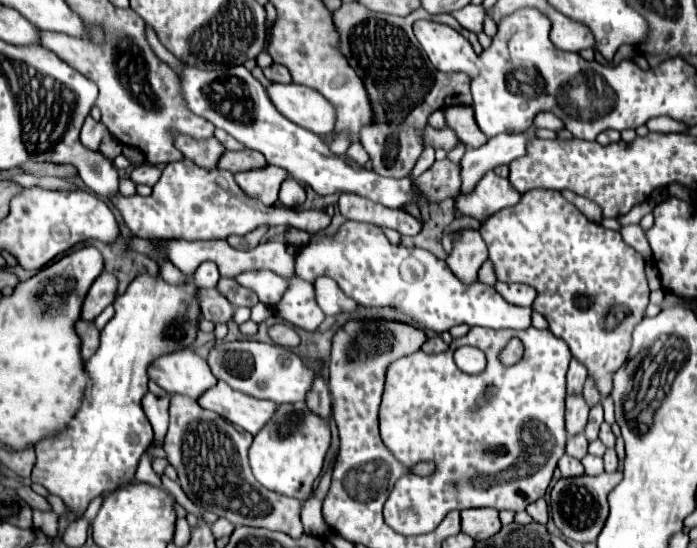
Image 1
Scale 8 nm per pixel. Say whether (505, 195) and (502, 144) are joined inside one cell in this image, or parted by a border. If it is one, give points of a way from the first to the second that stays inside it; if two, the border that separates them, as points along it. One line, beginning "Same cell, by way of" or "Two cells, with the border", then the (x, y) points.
Two cells, with the border (459, 195), (471, 194), (474, 191), (474, 188), (476, 188), (477, 183), (480, 182), (480, 180), (489, 171), (494, 171)

